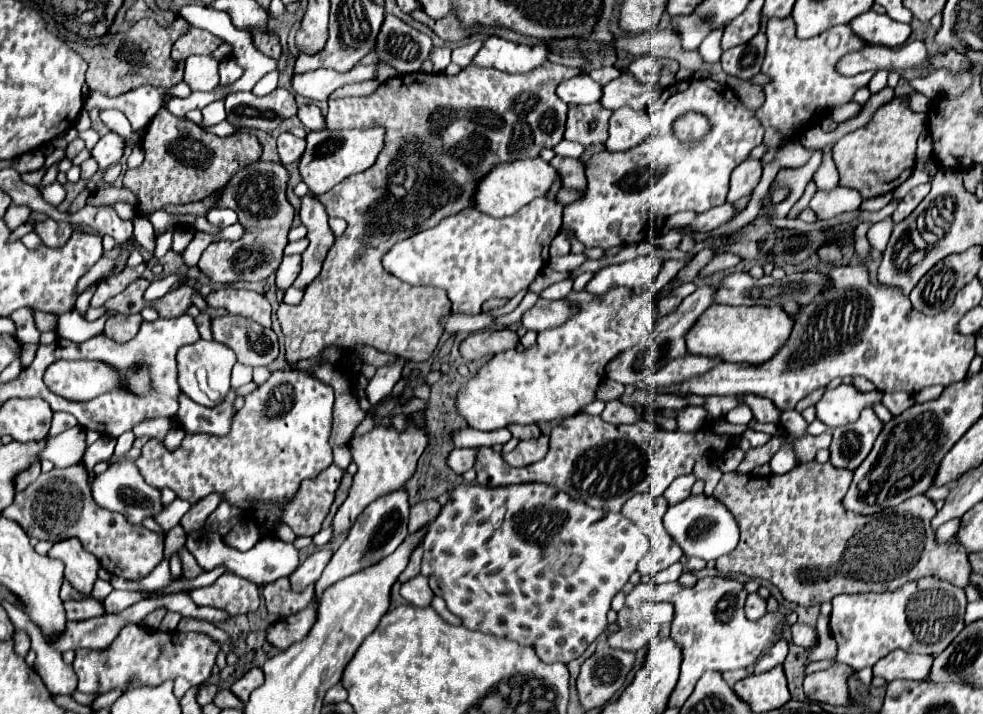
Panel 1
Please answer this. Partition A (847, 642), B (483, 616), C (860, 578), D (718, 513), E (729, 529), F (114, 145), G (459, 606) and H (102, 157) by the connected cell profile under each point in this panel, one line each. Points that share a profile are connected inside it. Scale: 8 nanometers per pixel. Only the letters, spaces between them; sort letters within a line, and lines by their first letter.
A
B G
C
D E
F H

